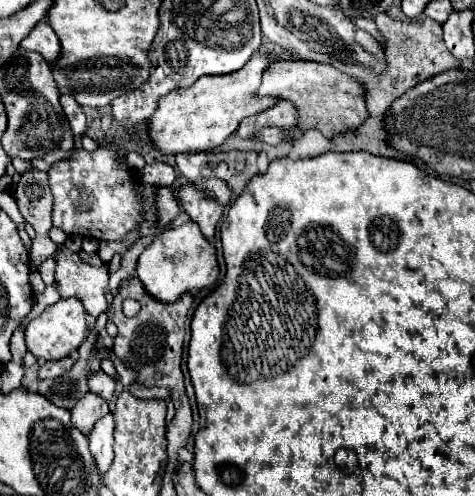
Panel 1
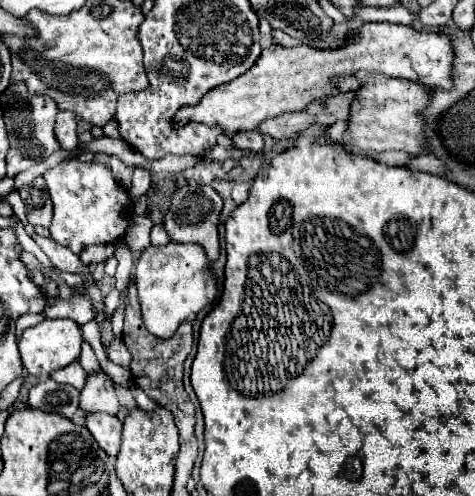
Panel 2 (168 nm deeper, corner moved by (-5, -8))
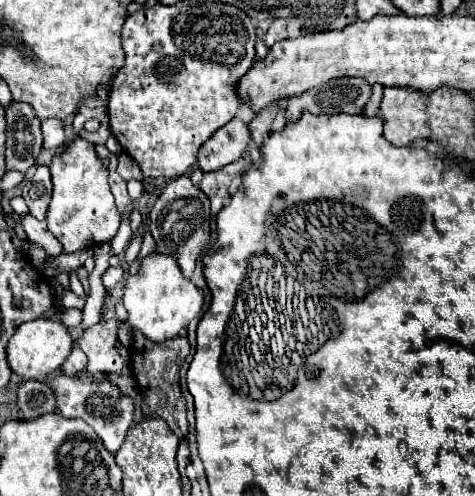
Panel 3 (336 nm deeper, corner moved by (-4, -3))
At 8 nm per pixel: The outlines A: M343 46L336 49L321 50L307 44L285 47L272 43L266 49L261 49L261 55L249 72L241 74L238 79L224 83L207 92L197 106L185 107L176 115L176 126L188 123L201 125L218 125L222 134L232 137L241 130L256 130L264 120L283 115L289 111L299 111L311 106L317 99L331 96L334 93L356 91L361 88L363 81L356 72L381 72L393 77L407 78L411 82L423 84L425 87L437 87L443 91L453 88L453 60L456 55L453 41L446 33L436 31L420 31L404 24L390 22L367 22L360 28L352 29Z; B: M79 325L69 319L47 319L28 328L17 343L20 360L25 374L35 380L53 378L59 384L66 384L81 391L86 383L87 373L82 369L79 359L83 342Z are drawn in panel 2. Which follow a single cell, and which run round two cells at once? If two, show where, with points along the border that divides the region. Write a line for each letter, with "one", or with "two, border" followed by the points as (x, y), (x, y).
A: one
B: two, border (78, 360), (76, 359), (68, 363), (48, 376)

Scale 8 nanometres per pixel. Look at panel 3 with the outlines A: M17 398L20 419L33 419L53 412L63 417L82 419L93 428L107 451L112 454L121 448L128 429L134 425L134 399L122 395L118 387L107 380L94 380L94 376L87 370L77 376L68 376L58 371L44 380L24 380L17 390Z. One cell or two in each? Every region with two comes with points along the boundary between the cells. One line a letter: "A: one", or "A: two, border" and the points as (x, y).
A: two, border (44, 380), (53, 392), (56, 401), (56, 411)

